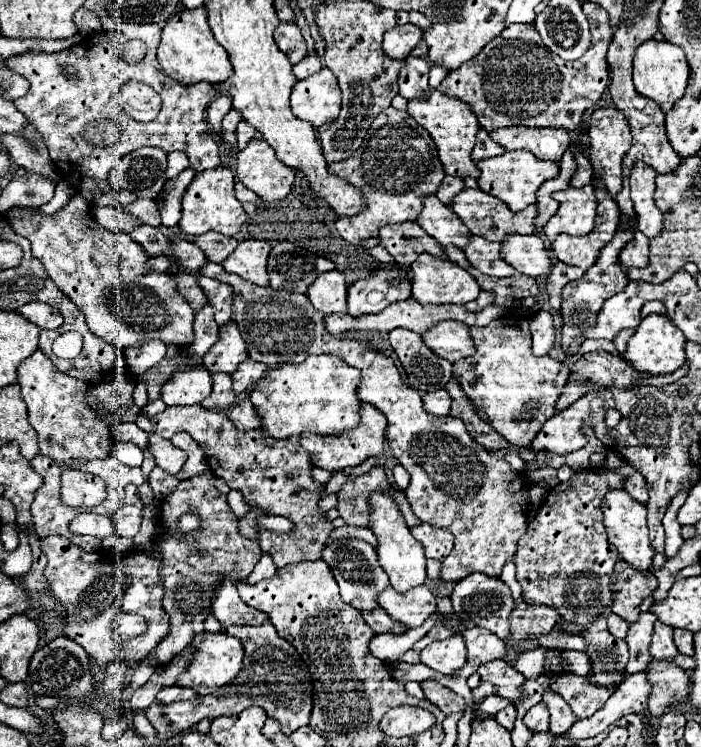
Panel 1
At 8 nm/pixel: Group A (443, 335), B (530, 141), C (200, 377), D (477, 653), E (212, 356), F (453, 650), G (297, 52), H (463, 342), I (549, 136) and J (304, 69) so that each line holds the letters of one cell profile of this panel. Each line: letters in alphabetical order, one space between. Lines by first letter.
A H
B I
C
D
E
F
G
J

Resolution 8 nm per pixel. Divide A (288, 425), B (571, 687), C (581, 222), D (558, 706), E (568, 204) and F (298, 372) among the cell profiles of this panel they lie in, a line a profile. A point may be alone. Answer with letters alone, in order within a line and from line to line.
A F
B
C E
D

